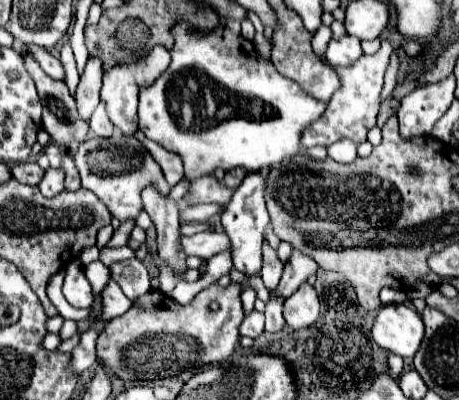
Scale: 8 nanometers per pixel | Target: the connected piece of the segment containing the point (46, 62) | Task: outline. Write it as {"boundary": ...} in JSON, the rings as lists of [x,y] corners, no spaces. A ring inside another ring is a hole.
{"boundary":[[[22,44],[22,46],[20,46],[20,52],[22,52],[22,54],[30,54],[30,56],[42,66],[42,70],[44,70],[48,76],[52,76],[52,78],[56,78],[56,80],[64,80],[64,68],[62,68],[60,60],[54,58],[48,50],[44,50],[44,48],[40,48],[40,46],[34,46],[34,44]]]}

